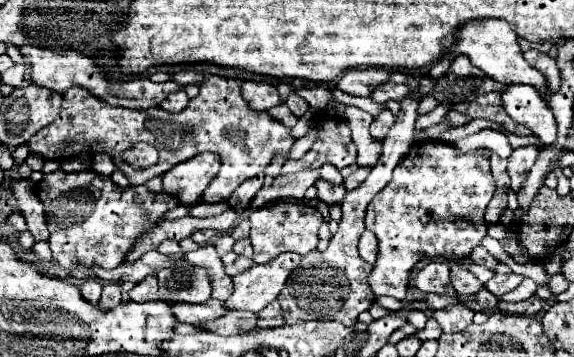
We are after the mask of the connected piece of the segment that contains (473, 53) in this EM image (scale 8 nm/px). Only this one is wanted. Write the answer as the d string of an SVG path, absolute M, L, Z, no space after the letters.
M481 18L481 20L469 20L465 24L461 24L461 28L455 32L455 42L445 50L445 56L441 56L441 60L437 64L431 66L431 76L439 78L445 76L445 72L449 70L449 64L457 58L457 56L469 56L473 66L477 66L479 70L483 70L489 78L505 84L505 82L529 82L531 86L535 86L539 92L547 92L547 82L541 76L539 70L531 68L525 58L523 52L519 48L519 36L515 34L515 30L505 22L505 20L497 20L497 18Z

